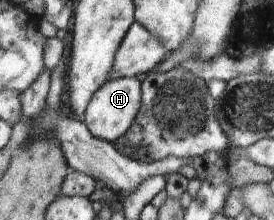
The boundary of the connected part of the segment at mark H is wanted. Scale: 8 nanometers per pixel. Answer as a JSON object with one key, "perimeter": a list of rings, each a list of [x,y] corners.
{"perimeter":[[[137,77],[106,80],[88,102],[83,122],[88,131],[98,139],[112,143],[121,141],[129,127],[136,121],[141,109],[141,79]]]}

